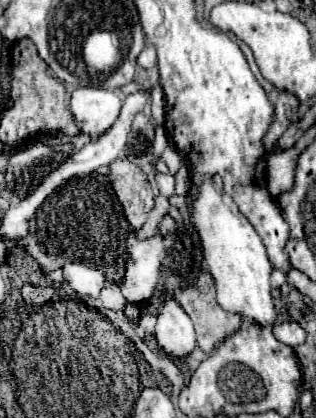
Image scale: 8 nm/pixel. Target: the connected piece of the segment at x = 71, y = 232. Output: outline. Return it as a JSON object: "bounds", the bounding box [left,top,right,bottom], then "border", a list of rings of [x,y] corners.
{"bounds":[28,169,130,273],"border":[[[96,169],[90,175],[74,177],[60,185],[36,211],[36,237],[38,247],[30,247],[28,253],[38,261],[44,273],[64,267],[66,263],[86,263],[92,267],[106,267],[110,271],[120,269],[124,261],[124,237],[130,229],[122,207],[110,187],[104,169]]]}

